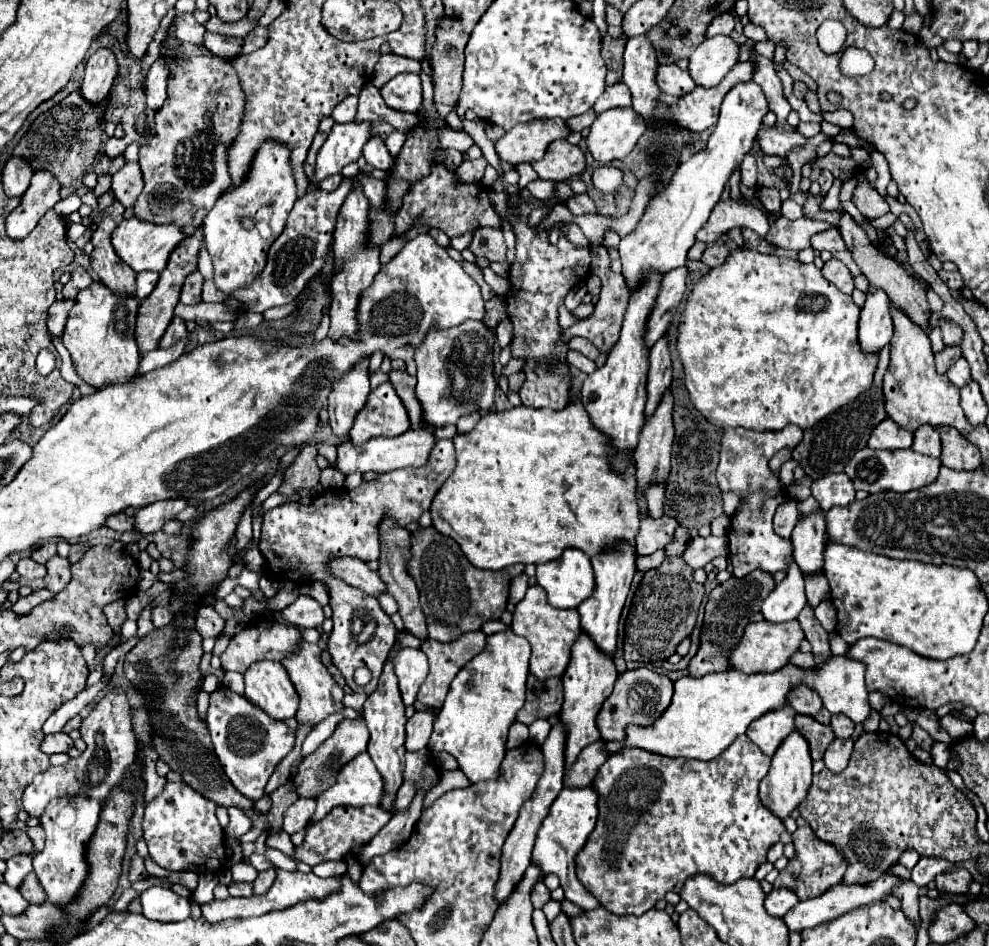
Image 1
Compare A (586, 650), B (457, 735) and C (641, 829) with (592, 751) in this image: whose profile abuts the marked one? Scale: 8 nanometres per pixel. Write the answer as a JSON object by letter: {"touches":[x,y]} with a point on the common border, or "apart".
{"A":{"touches":[579,753]},"B":"apart","C":{"touches":[599,768]}}

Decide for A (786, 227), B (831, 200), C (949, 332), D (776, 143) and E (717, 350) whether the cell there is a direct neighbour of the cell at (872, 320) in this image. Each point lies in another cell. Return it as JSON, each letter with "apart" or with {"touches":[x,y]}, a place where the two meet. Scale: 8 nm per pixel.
{"A":"apart","B":"apart","C":"apart","D":"apart","E":{"touches":[858,337]}}

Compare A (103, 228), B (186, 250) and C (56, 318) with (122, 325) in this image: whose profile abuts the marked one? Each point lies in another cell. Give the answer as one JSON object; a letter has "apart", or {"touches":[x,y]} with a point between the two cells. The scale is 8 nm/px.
{"A":{"touches":[113,292]},"B":{"touches":[135,330]},"C":{"touches":[68,315]}}

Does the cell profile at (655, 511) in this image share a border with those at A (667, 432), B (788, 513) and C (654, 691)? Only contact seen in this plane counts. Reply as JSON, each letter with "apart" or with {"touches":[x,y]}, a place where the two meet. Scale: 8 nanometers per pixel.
{"A":{"touches":[652,482]},"B":"apart","C":"apart"}

